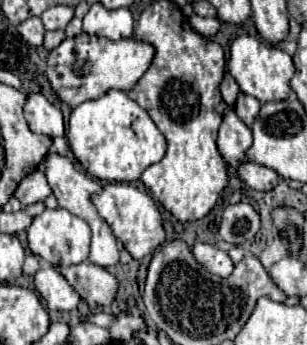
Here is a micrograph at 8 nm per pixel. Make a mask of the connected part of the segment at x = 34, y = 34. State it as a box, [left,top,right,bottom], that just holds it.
[18,16,46,46]

